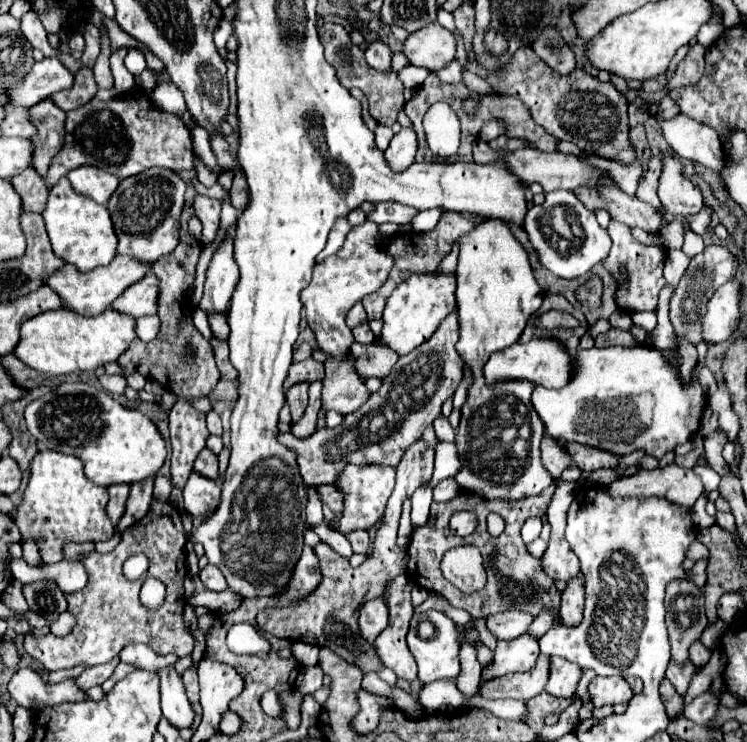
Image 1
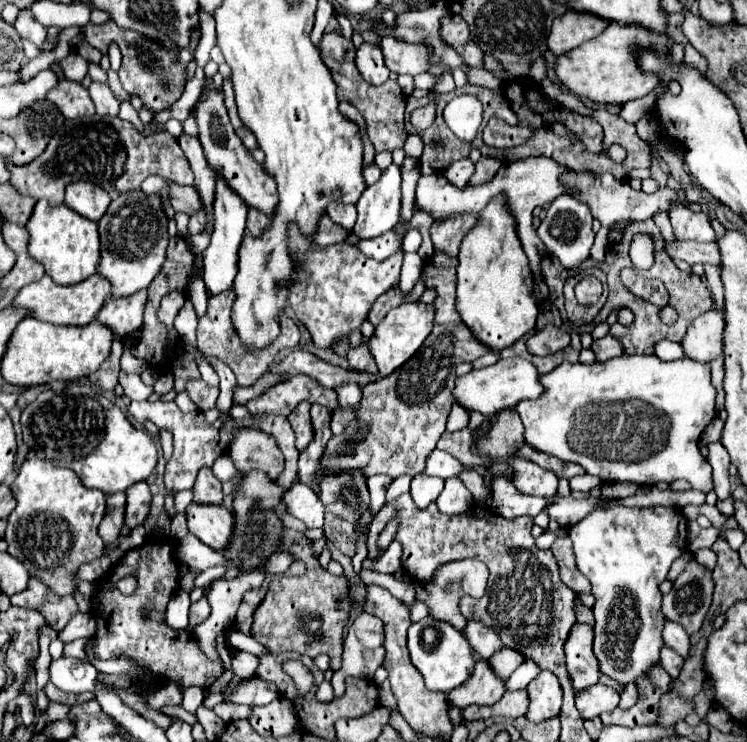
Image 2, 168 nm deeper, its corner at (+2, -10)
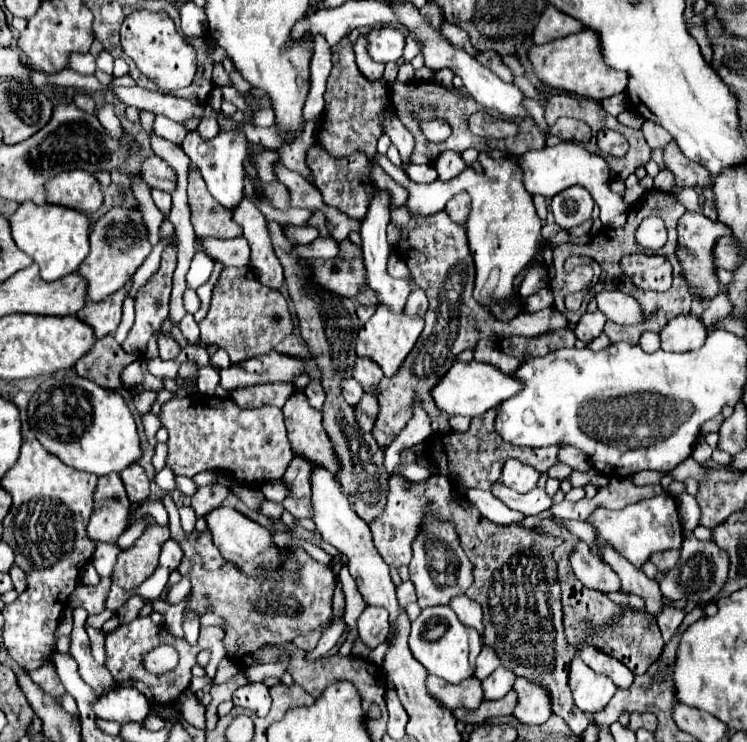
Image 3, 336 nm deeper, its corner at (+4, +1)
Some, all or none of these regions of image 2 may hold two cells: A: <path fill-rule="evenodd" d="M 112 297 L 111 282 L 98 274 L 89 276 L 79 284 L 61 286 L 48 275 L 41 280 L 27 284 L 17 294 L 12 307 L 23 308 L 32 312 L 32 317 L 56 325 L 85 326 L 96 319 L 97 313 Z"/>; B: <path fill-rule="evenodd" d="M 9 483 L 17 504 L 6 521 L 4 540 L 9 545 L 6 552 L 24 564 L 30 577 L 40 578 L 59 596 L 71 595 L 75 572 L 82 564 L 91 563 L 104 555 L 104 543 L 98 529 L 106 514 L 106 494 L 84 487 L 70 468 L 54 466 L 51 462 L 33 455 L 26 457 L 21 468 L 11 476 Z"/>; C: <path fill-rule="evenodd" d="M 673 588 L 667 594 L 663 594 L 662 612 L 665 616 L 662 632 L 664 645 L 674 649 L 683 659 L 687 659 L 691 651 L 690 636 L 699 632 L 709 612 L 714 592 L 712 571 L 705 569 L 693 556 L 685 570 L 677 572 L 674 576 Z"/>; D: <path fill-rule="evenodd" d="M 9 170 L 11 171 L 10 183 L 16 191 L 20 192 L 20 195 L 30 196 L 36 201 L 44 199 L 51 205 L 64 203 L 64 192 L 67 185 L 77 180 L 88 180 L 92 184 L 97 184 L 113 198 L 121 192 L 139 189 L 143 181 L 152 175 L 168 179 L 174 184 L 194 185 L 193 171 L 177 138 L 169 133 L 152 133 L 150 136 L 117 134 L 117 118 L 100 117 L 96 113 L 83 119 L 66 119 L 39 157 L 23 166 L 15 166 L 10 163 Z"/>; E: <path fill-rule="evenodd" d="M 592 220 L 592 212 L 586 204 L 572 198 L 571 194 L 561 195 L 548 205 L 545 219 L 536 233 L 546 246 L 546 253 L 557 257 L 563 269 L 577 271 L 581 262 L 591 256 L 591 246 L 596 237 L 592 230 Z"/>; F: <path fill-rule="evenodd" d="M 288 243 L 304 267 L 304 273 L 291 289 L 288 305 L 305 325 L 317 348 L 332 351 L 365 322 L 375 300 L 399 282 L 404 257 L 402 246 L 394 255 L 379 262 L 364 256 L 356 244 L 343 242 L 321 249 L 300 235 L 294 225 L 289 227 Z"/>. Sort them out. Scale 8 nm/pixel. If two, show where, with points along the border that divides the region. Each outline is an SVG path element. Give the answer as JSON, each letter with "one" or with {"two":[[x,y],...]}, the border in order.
{"A":"one","B":"one","C":{"two":[[665,619],[668,618],[678,623],[689,636]]},"D":"one","E":"one","F":"one"}

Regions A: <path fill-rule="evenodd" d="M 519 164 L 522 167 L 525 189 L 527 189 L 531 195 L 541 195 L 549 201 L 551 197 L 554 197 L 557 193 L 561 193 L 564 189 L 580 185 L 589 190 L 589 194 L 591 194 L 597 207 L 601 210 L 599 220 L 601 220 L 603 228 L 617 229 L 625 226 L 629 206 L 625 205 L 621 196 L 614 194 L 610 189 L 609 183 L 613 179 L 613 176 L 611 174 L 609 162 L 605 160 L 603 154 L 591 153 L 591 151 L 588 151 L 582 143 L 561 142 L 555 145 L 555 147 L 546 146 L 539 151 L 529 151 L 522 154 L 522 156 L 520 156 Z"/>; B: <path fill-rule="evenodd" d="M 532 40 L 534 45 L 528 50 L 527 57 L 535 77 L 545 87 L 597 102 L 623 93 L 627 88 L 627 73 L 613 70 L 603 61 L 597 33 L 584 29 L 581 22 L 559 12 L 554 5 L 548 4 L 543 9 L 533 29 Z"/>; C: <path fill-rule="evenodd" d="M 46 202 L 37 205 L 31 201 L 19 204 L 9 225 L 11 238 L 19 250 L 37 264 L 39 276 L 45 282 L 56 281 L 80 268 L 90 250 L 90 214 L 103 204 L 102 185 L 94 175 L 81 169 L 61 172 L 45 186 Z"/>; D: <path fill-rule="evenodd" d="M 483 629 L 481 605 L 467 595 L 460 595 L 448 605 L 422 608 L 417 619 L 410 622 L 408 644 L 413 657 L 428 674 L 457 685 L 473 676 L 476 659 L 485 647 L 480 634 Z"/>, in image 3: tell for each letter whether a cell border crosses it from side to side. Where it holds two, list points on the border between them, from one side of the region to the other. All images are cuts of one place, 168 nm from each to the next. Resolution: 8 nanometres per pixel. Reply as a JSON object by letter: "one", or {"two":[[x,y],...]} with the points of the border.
{"A":"one","B":{"two":[[583,29],[558,38],[534,45]]},"C":{"two":[[46,202],[74,208],[85,212],[89,216]]},"D":{"two":[[448,604],[463,623],[473,626],[479,632]]}}

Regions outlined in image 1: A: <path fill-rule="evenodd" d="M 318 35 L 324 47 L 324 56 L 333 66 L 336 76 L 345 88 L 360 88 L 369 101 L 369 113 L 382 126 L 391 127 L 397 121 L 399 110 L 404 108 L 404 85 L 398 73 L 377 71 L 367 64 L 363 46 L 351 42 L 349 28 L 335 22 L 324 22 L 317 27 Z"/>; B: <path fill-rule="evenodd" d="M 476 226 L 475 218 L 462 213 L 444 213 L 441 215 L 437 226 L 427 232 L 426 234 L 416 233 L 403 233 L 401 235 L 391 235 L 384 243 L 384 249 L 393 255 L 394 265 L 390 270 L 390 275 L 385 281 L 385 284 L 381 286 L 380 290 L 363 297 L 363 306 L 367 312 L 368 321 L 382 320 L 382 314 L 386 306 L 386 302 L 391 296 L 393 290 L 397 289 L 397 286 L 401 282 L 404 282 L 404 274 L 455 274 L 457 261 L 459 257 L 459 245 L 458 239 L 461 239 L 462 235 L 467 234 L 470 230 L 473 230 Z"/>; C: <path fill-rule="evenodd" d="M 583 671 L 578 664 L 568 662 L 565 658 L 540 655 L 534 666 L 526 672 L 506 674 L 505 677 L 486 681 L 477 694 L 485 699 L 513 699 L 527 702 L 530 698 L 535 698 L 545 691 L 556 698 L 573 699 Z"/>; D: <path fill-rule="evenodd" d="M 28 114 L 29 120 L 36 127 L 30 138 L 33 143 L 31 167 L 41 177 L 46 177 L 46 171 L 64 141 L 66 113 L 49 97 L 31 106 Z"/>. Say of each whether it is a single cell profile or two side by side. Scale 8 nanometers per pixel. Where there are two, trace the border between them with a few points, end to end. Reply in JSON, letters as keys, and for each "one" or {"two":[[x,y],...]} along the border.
{"A":"one","B":{"two":[[457,241],[452,244],[450,251],[437,264],[433,270],[434,272]]},"C":{"two":[[550,657],[548,678],[544,690]]},"D":"one"}

